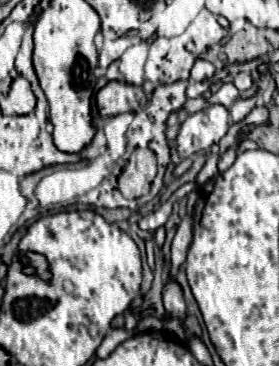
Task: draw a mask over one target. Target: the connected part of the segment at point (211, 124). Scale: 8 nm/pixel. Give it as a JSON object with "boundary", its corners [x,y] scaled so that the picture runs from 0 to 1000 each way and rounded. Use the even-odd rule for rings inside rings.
{"boundary":[[[753,287],[746,298],[681,314],[638,363],[638,418],[652,434],[774,396],[817,358],[817,298]]]}

